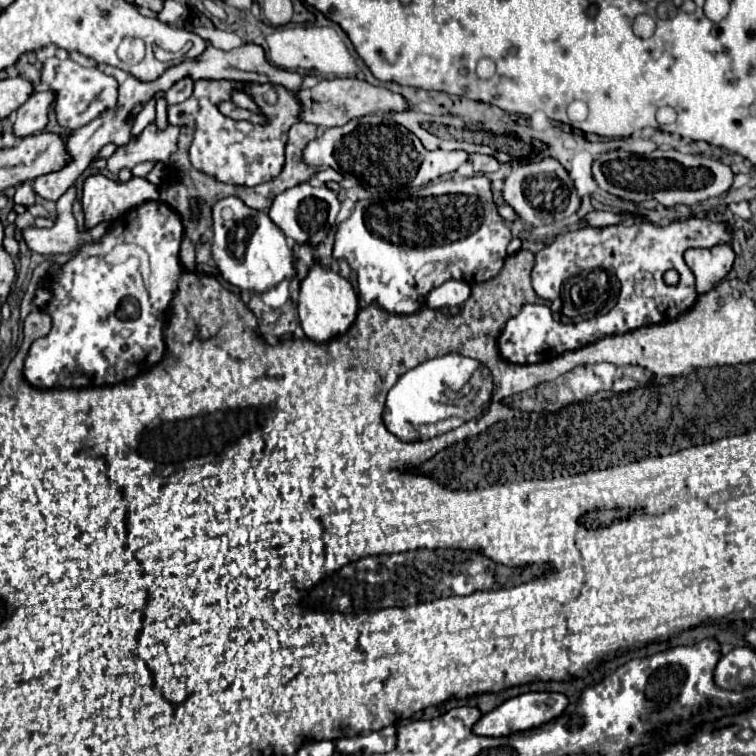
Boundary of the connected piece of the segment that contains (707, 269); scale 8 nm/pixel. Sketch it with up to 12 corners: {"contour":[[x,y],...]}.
{"contour":[[730,244],[692,248],[684,260],[704,294],[728,276]]}

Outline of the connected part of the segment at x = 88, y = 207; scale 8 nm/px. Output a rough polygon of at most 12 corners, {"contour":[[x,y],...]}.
{"contour":[[146,178],[84,182],[86,230],[158,200]]}

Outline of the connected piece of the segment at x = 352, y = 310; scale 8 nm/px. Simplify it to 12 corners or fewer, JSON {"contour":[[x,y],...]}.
{"contour":[[318,260],[300,282],[300,326],[314,342],[358,314],[352,284]]}

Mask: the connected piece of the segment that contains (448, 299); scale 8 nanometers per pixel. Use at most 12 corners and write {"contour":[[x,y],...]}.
{"contour":[[448,280],[434,288],[430,308],[460,306],[470,296],[466,282]]}

